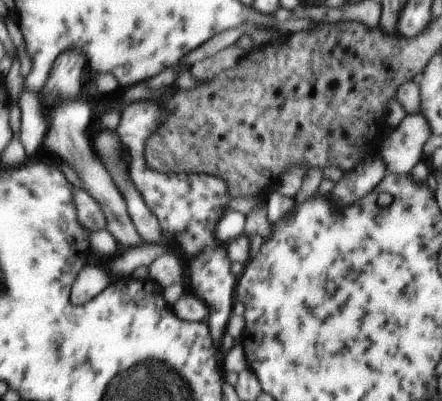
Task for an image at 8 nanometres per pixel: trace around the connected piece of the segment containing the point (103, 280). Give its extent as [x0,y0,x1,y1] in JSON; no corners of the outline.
[72,264,110,305]

